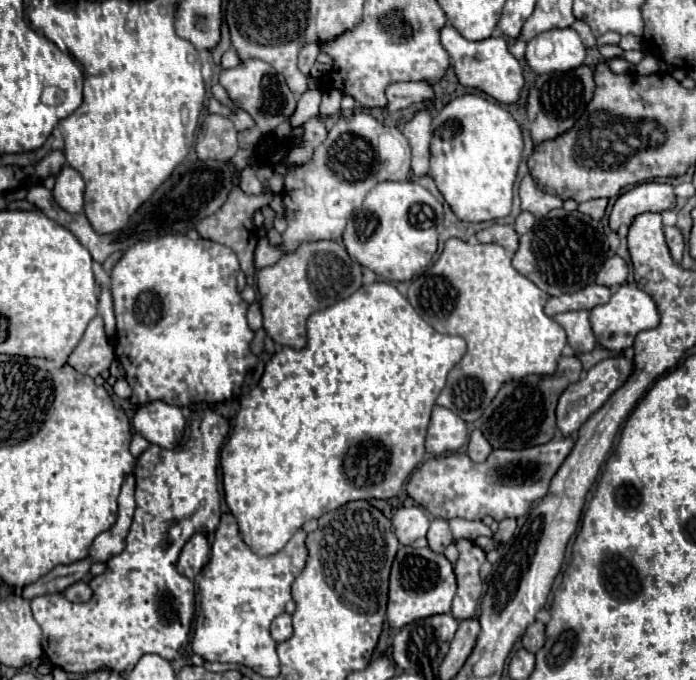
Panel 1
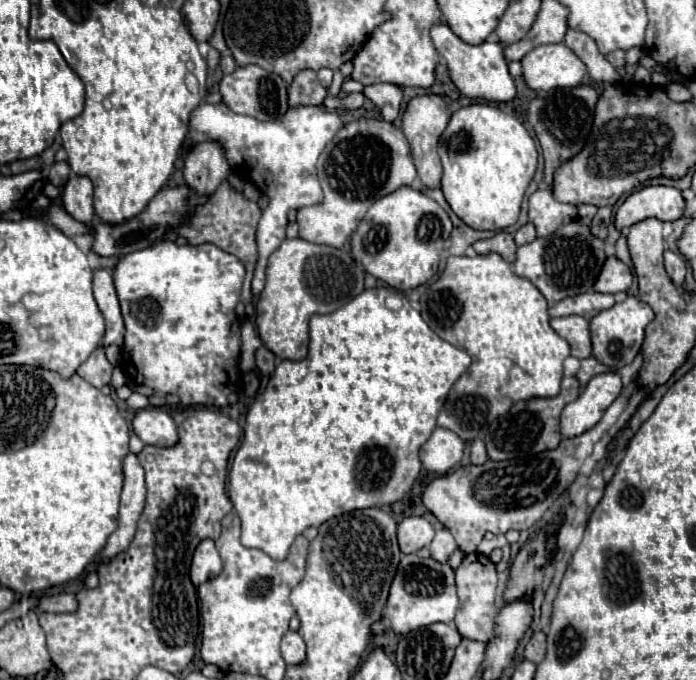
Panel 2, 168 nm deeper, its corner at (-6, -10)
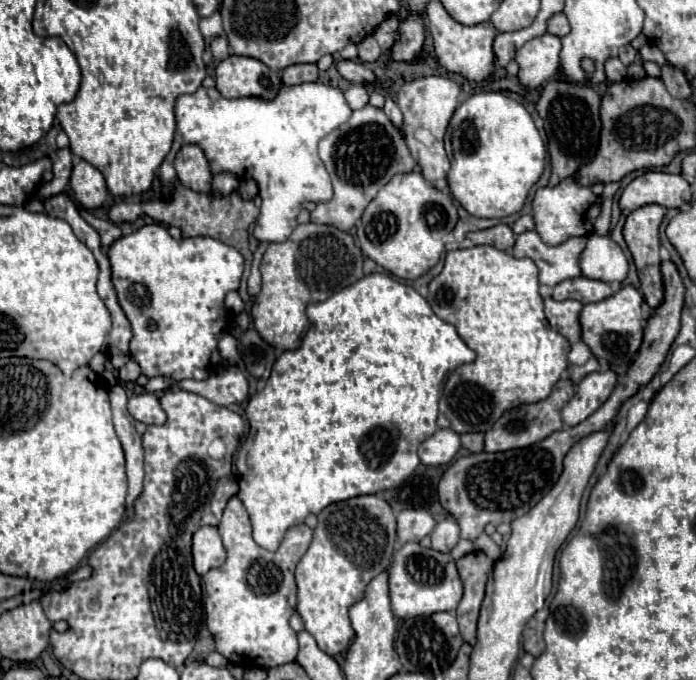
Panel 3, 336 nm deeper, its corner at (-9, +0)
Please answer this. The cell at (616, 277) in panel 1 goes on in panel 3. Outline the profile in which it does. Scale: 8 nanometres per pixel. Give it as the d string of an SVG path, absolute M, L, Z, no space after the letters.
M589 235L587 249L583 249L583 261L579 261L583 275L597 281L623 281L629 271L627 257L611 237Z

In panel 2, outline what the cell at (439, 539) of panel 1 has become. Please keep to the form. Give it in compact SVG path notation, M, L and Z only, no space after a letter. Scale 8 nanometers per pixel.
M440 529L436 531L436 537L434 541L430 543L430 553L432 553L432 559L436 559L438 563L446 563L448 557L458 549L456 545L456 539L452 537L452 533L448 529Z

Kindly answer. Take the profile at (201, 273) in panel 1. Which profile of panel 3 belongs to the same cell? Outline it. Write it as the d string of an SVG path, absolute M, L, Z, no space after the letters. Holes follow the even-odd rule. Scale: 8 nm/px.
M151 223L151 225L143 225L135 233L123 235L115 243L111 243L111 247L107 251L107 257L109 257L109 263L111 263L111 281L113 281L113 287L115 287L115 293L117 293L117 301L119 301L121 309L125 311L125 315L127 315L131 327L133 327L133 339L131 339L129 353L131 353L131 359L135 359L139 363L143 375L147 375L147 377L165 375L165 377L173 377L175 381L205 379L209 375L209 357L217 349L217 341L219 341L219 337L221 337L221 333L223 333L223 329L227 327L227 321L229 321L229 311L225 309L223 299L229 291L239 287L239 281L241 281L241 275L243 275L243 257L241 257L241 253L237 249L225 245L223 241L217 241L217 239L211 239L211 237L195 237L195 239L179 239L177 241L167 233L167 229L163 225ZM149 319L153 319L157 323L157 331L147 329Z

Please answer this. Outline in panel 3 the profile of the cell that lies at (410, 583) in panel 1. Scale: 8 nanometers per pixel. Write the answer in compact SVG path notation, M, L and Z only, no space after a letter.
M405 543L397 551L389 569L389 589L393 615L401 619L431 615L439 611L453 611L463 597L463 585L453 557L435 549L423 549L419 543Z

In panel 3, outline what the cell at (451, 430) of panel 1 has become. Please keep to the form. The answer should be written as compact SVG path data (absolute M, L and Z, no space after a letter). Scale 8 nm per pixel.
M437 429L435 435L419 445L419 459L423 465L447 465L459 447L459 435L453 429Z

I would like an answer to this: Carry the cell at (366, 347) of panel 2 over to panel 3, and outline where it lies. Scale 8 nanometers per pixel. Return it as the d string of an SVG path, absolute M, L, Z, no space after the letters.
M371 273L359 279L355 285L349 285L347 289L341 289L339 293L331 295L327 301L311 303L307 305L307 317L309 317L309 331L305 333L301 347L295 351L285 351L279 355L279 359L273 365L271 377L267 381L267 387L253 395L247 405L247 419L249 419L249 435L245 443L241 445L237 453L237 473L239 473L239 499L249 511L251 525L253 525L253 539L257 545L275 551L285 535L285 531L293 525L299 525L305 521L309 513L319 513L327 505L345 501L357 495L369 495L379 493L385 489L399 487L419 465L417 447L431 437L431 433L437 431L437 403L441 395L443 381L463 363L471 363L475 359L475 353L463 343L463 339L457 335L455 327L443 319L439 319L429 303L409 285L403 285L395 281L389 275L383 273Z

